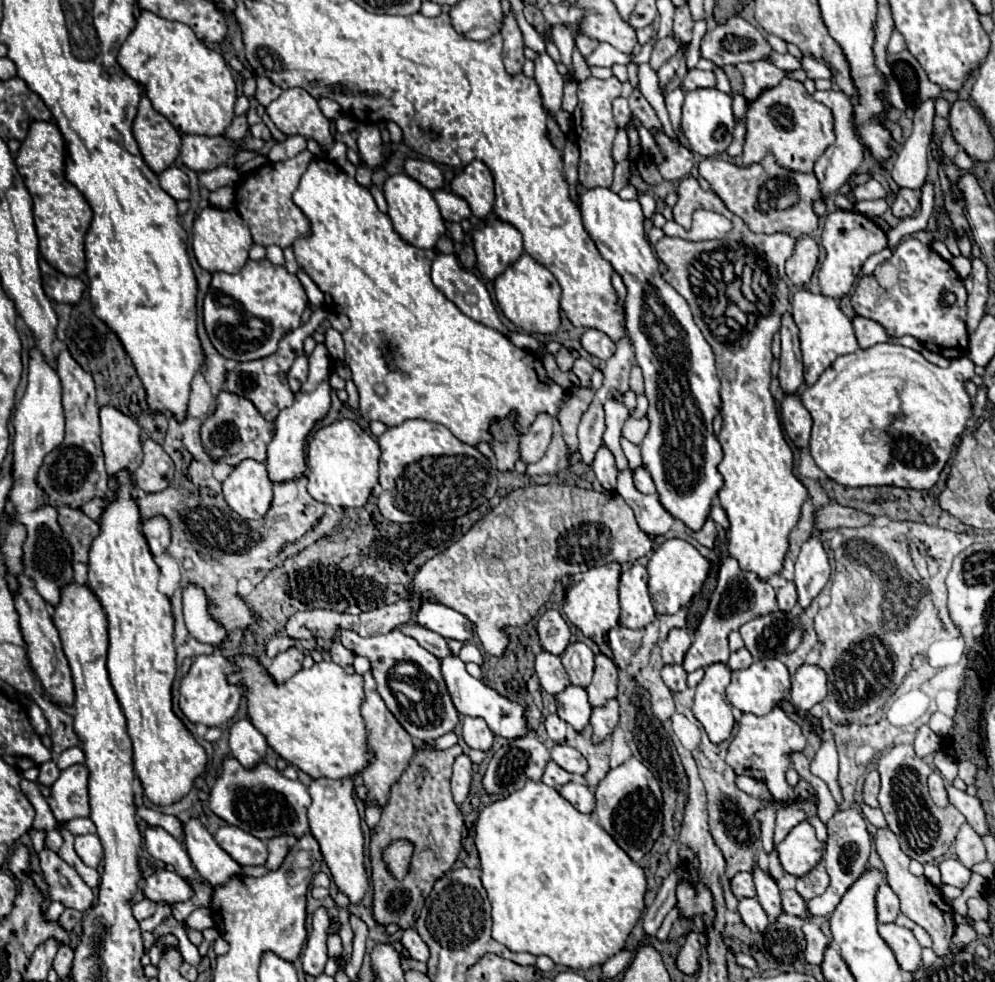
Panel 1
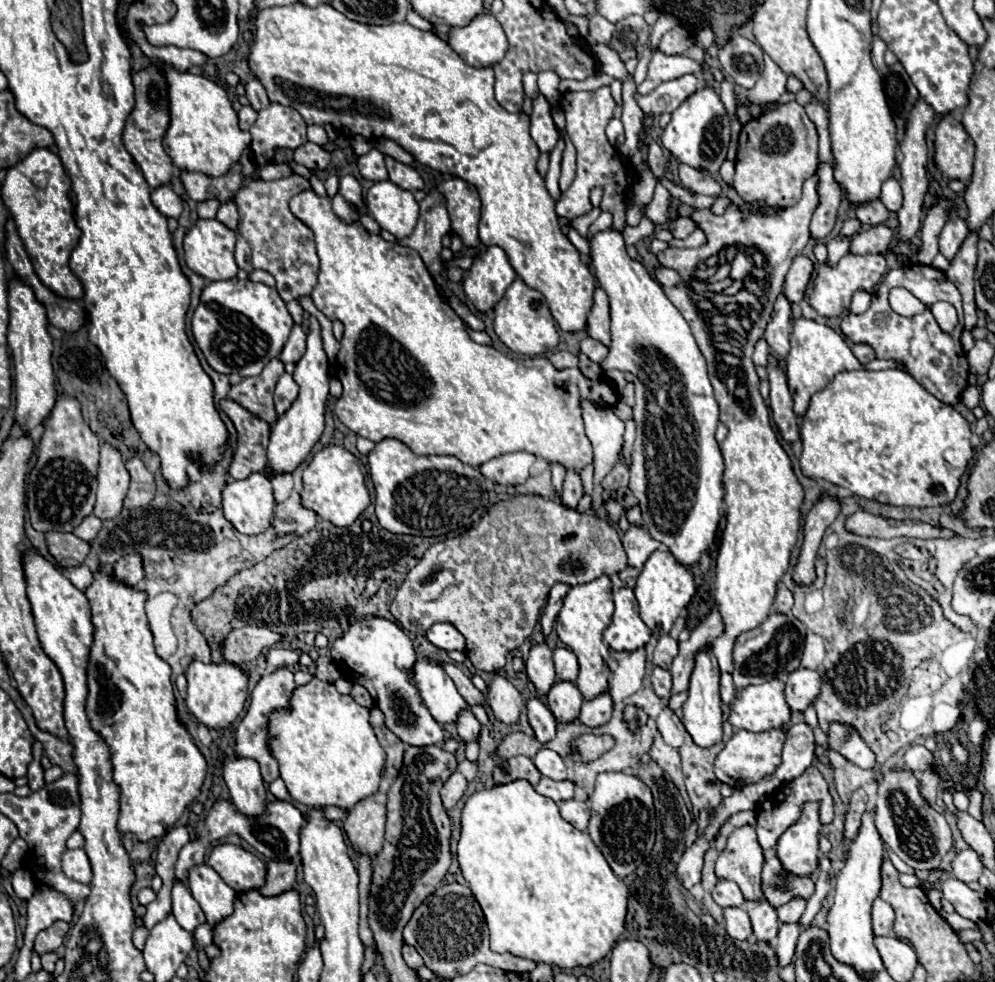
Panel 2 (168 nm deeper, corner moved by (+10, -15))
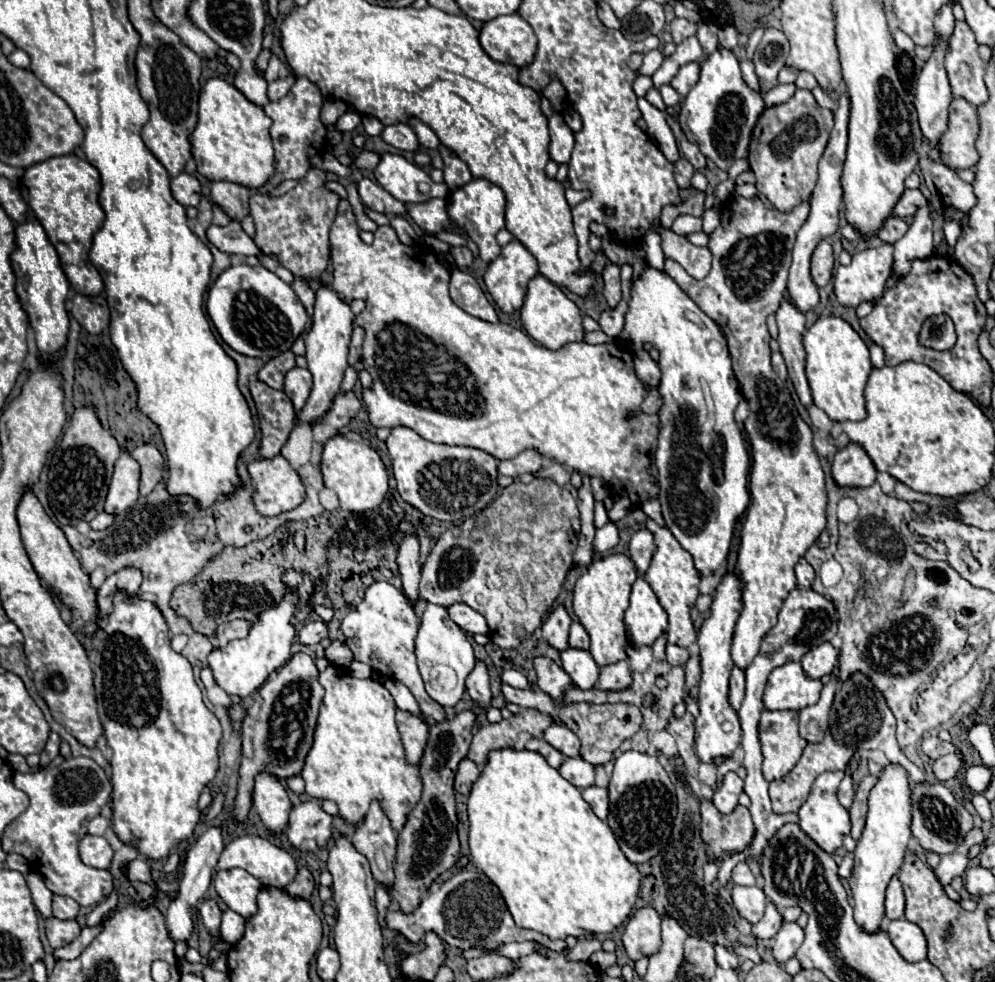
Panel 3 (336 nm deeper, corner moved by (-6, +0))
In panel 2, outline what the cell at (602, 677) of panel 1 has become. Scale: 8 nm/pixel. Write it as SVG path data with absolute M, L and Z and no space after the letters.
M606 575L584 583L584 585L576 585L568 591L562 611L556 617L556 633L560 637L560 641L574 651L574 655L578 657L580 663L580 675L578 675L578 691L582 693L584 701L590 701L602 693L608 691L608 665L604 663L600 649L602 649L602 633L604 629L610 625L612 621L612 613L614 613L614 603L612 603L612 585L610 579Z

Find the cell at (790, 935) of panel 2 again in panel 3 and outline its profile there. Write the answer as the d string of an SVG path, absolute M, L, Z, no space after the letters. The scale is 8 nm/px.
M786 922L774 936L774 942L770 942L772 956L776 958L776 962L784 964L788 958L792 958L796 954L796 950L800 948L802 942L804 942L804 930L796 922Z

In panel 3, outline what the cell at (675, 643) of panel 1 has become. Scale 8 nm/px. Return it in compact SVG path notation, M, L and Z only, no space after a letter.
M647 518L645 527L654 534L656 552L652 556L652 562L650 562L644 580L650 584L650 588L658 596L662 608L668 612L668 632L666 632L668 642L682 646L682 648L688 648L690 644L696 642L696 629L690 620L690 608L694 606L694 602L698 598L700 576L694 568L692 556L678 544L678 540L672 536L672 532L667 527L658 526L650 518Z

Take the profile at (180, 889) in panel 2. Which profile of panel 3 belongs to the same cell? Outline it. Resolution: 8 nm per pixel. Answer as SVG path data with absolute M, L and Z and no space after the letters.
M202 900L200 902L200 918L204 922L204 928L208 930L210 938L222 938L220 936L220 920L222 920L222 910L218 908L216 900Z

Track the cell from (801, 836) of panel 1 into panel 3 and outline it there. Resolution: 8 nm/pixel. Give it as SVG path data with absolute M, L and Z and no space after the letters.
M824 772L816 778L812 792L808 796L808 800L802 804L798 816L800 816L800 828L826 852L834 852L836 848L842 846L842 838L846 834L850 834L850 816L848 810L838 802L836 798L836 790L840 780L844 778L844 772Z

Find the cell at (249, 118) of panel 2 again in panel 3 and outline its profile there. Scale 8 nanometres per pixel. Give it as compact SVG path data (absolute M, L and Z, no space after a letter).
M288 74L288 78L270 82L270 86L268 86L268 96L270 96L270 100L280 100L282 96L286 96L294 82L296 82L296 74Z

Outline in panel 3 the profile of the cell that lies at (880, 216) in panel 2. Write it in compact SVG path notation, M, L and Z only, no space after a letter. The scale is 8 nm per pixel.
M906 190L902 194L902 198L898 200L894 214L900 218L912 218L916 214L916 210L920 206L926 206L926 204L928 204L928 200L924 198L924 194L920 190Z

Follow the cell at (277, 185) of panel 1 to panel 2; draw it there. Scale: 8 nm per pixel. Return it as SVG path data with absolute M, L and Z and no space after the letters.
M292 173L276 181L250 179L236 193L236 205L240 213L240 223L236 229L238 241L236 241L236 251L234 251L236 263L246 273L252 269L264 269L276 277L276 289L280 297L286 301L288 311L296 325L302 325L302 313L304 313L296 299L300 295L310 295L312 287L316 285L316 271L318 271L314 235L288 209L290 197L304 189L310 189L308 179Z

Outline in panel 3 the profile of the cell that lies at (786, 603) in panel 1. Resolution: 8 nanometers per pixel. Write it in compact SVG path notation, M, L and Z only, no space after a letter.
M800 558L800 562L796 564L796 578L798 578L798 584L802 586L802 588L810 588L812 586L812 582L814 582L814 568L804 560L804 558Z

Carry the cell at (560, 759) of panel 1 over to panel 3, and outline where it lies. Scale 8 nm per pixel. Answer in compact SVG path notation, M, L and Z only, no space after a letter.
M550 724L544 730L544 740L548 744L552 744L556 750L560 750L564 756L576 758L580 754L580 740L578 736L566 728L564 724Z

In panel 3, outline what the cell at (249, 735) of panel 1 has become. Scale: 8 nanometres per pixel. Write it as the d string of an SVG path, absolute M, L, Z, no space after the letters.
M272 774L256 776L254 808L270 832L282 834L288 828L288 812L292 804L284 784L280 784L280 780L276 780Z

